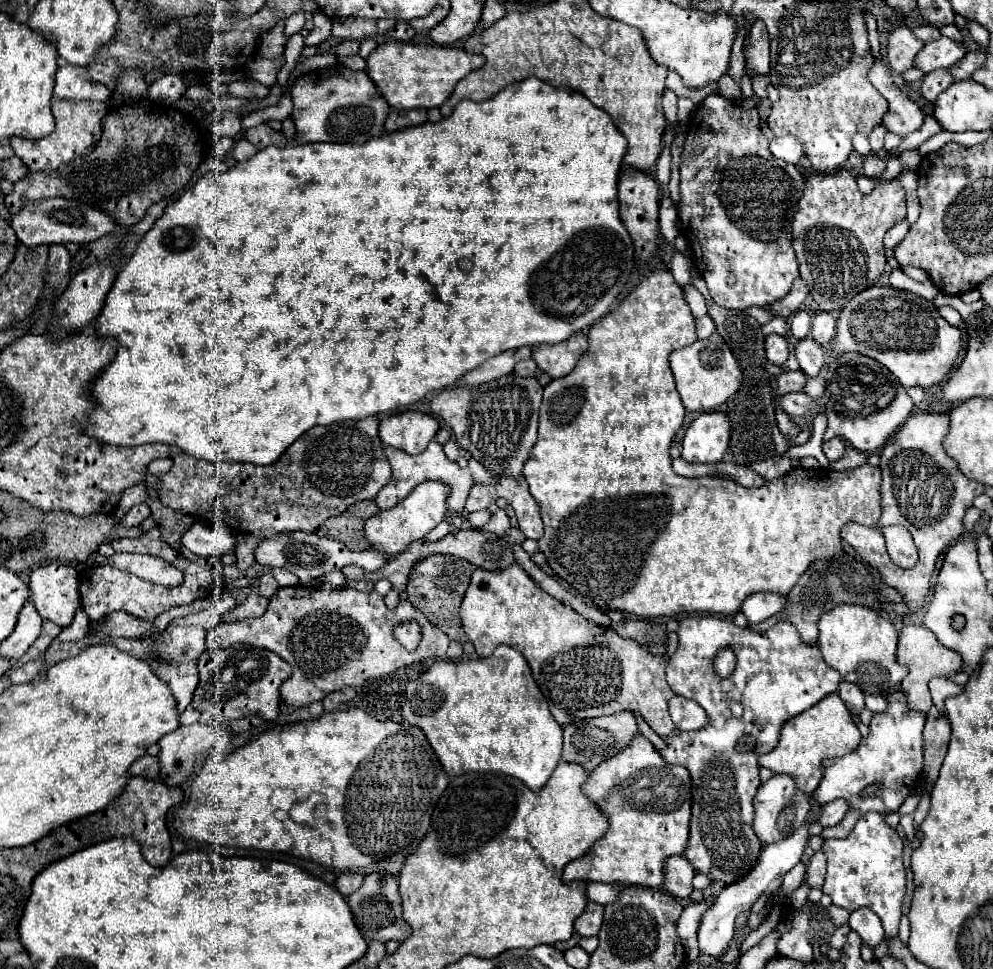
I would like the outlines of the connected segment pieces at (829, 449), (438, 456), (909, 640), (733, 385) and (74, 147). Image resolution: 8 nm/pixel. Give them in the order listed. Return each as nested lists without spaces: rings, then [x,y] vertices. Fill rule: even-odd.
[[[830,439],[830,441],[824,443],[824,453],[826,453],[826,457],[828,457],[830,463],[842,459],[844,457],[844,449],[846,447],[844,447],[844,443],[840,439]]]
[[[430,441],[428,447],[420,455],[408,455],[408,453],[400,451],[400,449],[394,449],[394,447],[386,447],[384,451],[386,451],[386,457],[390,461],[390,465],[392,465],[392,479],[390,479],[390,483],[384,489],[380,489],[380,493],[376,497],[376,503],[378,503],[380,509],[394,507],[398,501],[402,501],[422,481],[442,481],[444,485],[450,487],[450,493],[448,493],[448,499],[446,499],[448,513],[460,513],[464,509],[466,497],[468,497],[470,487],[474,483],[492,483],[496,479],[494,473],[484,471],[484,467],[478,461],[474,461],[474,459],[470,459],[466,469],[460,469],[456,463],[448,461],[448,457],[442,451],[442,445],[436,443],[436,441]]]
[[[906,625],[900,631],[900,641],[898,641],[898,661],[910,669],[910,673],[902,681],[902,691],[908,697],[908,703],[912,709],[926,713],[932,707],[930,701],[930,691],[928,691],[928,681],[932,677],[944,677],[960,671],[962,667],[962,657],[960,653],[944,647],[938,643],[934,633],[922,625]]]
[[[712,333],[704,341],[696,341],[680,351],[674,351],[670,355],[670,369],[676,379],[676,389],[682,397],[682,403],[686,411],[712,411],[718,405],[726,403],[740,387],[742,373],[740,367],[728,349],[728,345],[718,337],[718,333]]]
[[[54,101],[52,113],[56,119],[56,129],[48,137],[38,141],[22,137],[10,139],[16,157],[20,157],[30,171],[54,171],[60,165],[84,155],[92,145],[96,145],[102,135],[102,119],[108,115],[108,105],[100,101]]]

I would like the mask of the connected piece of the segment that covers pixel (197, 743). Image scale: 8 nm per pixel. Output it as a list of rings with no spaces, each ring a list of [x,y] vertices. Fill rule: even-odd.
[[[204,723],[182,725],[176,731],[164,735],[160,745],[160,781],[164,785],[182,785],[194,771],[194,765],[200,757],[204,757],[212,739],[222,735],[222,729],[210,727]]]

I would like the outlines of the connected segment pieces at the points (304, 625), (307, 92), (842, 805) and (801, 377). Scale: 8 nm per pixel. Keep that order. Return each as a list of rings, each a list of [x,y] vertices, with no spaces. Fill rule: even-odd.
[[[302,585],[294,587],[280,587],[268,605],[268,611],[258,619],[242,619],[232,623],[220,623],[212,631],[208,631],[208,649],[224,649],[234,643],[250,643],[256,647],[264,647],[280,655],[284,661],[288,661],[294,669],[292,677],[286,679],[280,687],[280,695],[288,705],[304,707],[312,701],[324,699],[328,693],[338,691],[342,687],[356,687],[362,685],[368,679],[388,675],[400,667],[418,663],[428,657],[442,657],[442,659],[460,659],[462,657],[462,645],[452,641],[448,635],[444,635],[440,629],[436,629],[418,609],[414,609],[408,601],[400,601],[396,609],[388,609],[384,603],[384,597],[376,591],[372,593],[360,593],[356,589],[334,589],[334,591],[322,591],[322,589],[308,589]],[[404,621],[418,621],[422,627],[422,641],[414,653],[406,651],[400,641],[394,637],[394,625],[400,625]]]
[[[336,65],[332,69],[310,71],[296,79],[290,95],[294,99],[292,121],[296,125],[296,141],[298,143],[318,143],[318,141],[364,143],[364,141],[384,133],[384,117],[388,115],[390,107],[384,101],[384,97],[376,91],[376,87],[370,81],[370,77],[366,75],[366,71],[352,71],[344,65]]]
[[[836,799],[828,805],[822,807],[822,817],[820,817],[820,823],[824,827],[832,827],[832,825],[838,825],[848,813],[848,803],[844,799]]]
[[[782,371],[776,377],[776,397],[784,397],[786,393],[798,393],[806,387],[804,371]]]

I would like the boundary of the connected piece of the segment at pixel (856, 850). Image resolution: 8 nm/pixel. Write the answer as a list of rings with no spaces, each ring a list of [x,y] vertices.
[[[868,813],[860,817],[852,833],[844,839],[826,839],[822,851],[828,859],[828,873],[822,891],[832,897],[836,907],[848,913],[868,907],[872,909],[886,931],[888,937],[898,935],[898,925],[902,917],[902,903],[906,895],[906,871],[902,865],[902,839],[896,829],[884,823],[878,813]]]

